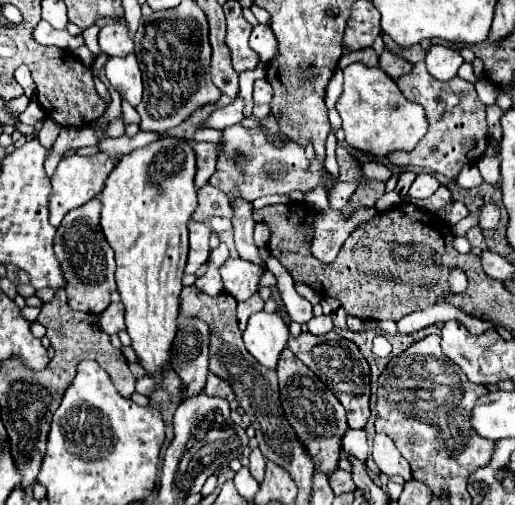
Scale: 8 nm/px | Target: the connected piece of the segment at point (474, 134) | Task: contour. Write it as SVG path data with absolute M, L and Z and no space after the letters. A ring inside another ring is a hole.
M416 63L408 75L396 81L402 95L414 103L420 103L426 111L428 133L412 151L394 151L388 155L390 163L398 167L420 167L434 173L442 173L448 179L456 179L464 163L474 163L482 157L488 145L488 125L486 125L486 105L478 99L472 83L454 77L450 81L434 79L424 63Z

